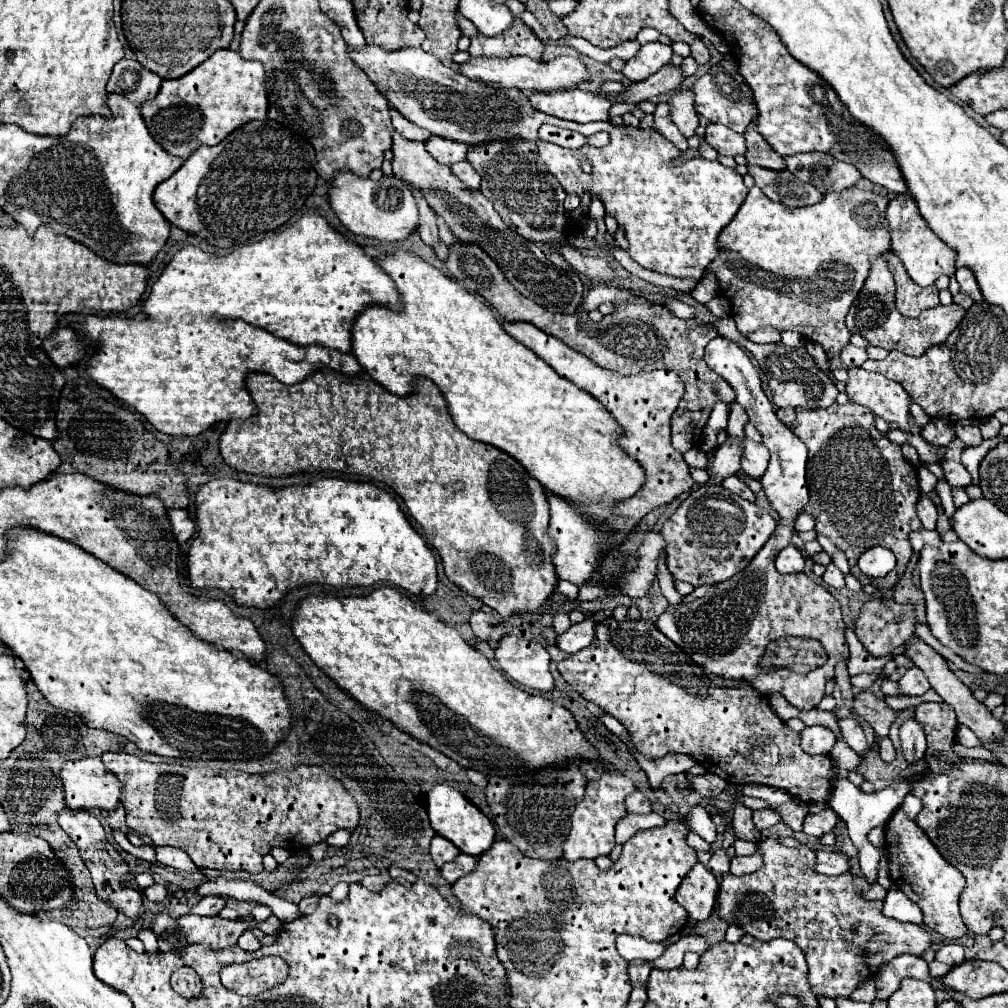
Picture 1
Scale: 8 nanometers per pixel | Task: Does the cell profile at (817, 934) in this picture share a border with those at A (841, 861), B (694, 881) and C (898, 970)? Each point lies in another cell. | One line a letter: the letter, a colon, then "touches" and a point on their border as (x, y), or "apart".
A: touches (824, 873)
B: touches (718, 892)
C: touches (892, 959)

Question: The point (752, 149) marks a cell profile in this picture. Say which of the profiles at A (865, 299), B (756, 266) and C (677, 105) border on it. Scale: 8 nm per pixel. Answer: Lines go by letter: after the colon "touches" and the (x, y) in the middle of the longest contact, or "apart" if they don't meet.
A: apart
B: apart
C: apart

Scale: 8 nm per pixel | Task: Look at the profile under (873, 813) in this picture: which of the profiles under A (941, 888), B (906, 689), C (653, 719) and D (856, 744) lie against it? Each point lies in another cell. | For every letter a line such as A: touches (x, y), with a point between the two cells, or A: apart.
A: touches (896, 809)
B: apart
C: touches (831, 792)
D: apart

